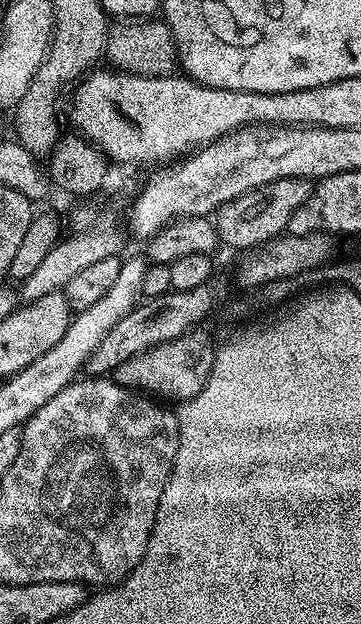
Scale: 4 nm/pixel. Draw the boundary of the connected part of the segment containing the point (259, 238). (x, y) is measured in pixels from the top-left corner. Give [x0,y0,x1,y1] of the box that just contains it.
[214,177,313,251]

